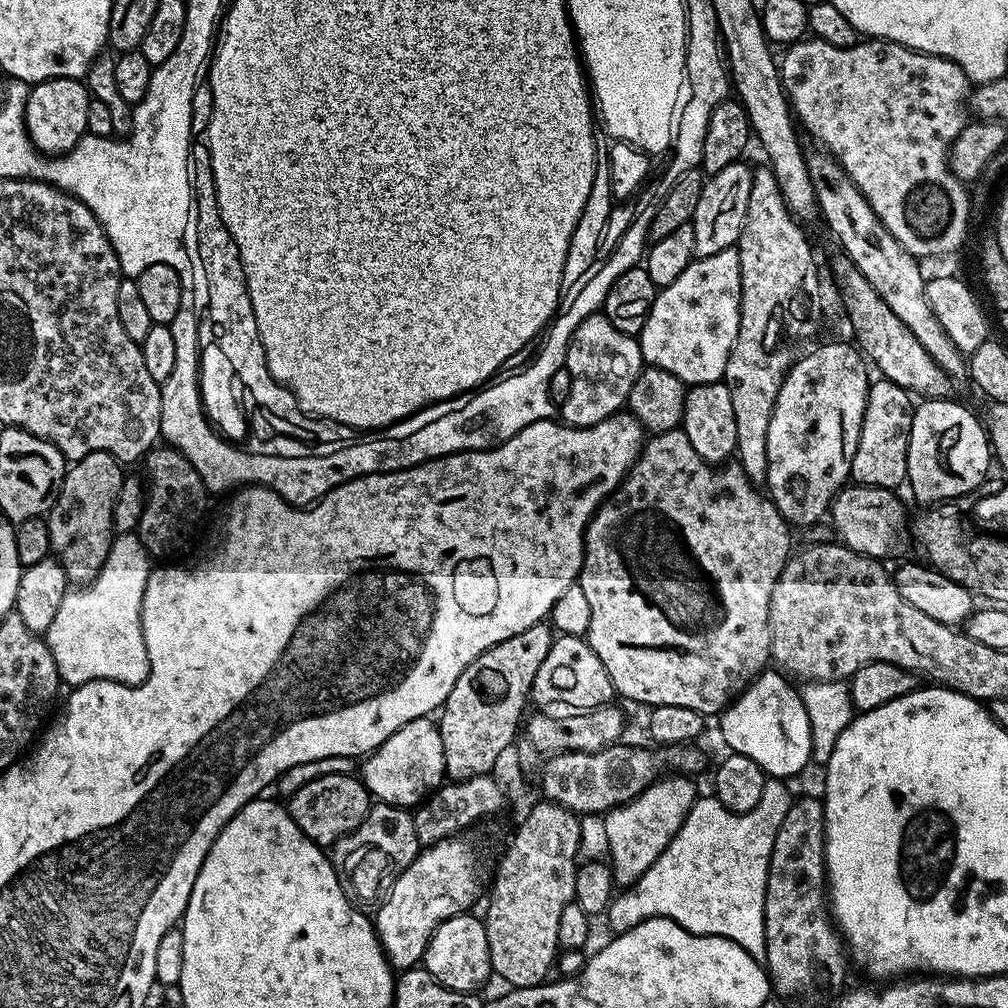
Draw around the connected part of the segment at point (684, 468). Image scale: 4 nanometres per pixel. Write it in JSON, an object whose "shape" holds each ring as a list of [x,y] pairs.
{"shape":[[[675,428],[669,432],[657,432],[645,443],[640,449],[640,455],[636,457],[635,464],[628,470],[627,476],[611,496],[596,509],[592,516],[592,521],[588,523],[588,529],[584,532],[584,561],[580,567],[580,575],[578,583],[582,586],[582,594],[586,594],[586,602],[590,602],[590,626],[588,627],[588,635],[586,637],[588,645],[594,650],[594,654],[598,654],[598,658],[602,662],[602,666],[606,670],[606,674],[610,674],[610,682],[617,697],[625,696],[628,700],[633,700],[636,704],[648,704],[647,706],[686,706],[686,710],[694,710],[701,714],[719,714],[760,675],[770,664],[770,653],[772,650],[772,639],[770,638],[770,626],[768,625],[768,615],[770,614],[770,594],[774,590],[774,586],[778,582],[778,578],[782,574],[782,570],[788,564],[792,548],[792,536],[790,533],[790,525],[785,520],[784,515],[772,505],[771,499],[757,485],[749,480],[748,475],[741,470],[739,463],[732,462],[727,466],[713,466],[698,454],[698,450],[694,450],[694,446],[690,446],[690,438],[686,438],[686,434],[680,428]]]}

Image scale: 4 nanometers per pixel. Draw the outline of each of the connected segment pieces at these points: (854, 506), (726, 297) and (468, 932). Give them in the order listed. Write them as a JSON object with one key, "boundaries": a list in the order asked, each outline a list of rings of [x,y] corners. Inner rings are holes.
{"boundaries":[[[[853,483],[845,486],[836,493],[832,499],[830,520],[832,516],[832,528],[836,531],[835,539],[844,547],[854,550],[863,556],[873,558],[885,558],[904,540],[904,504],[896,497],[897,493],[891,488],[879,488],[878,486],[866,486]]],[[[735,247],[693,259],[692,263],[686,266],[686,270],[682,270],[682,274],[678,274],[678,278],[670,282],[670,286],[657,291],[656,301],[652,303],[638,337],[643,363],[653,368],[668,370],[686,386],[723,381],[726,358],[730,358],[730,350],[738,338],[741,294],[742,270]]],[[[472,915],[455,916],[442,922],[438,930],[434,930],[422,961],[423,968],[439,984],[455,992],[476,992],[487,982],[488,976],[493,975],[483,919]]]]}

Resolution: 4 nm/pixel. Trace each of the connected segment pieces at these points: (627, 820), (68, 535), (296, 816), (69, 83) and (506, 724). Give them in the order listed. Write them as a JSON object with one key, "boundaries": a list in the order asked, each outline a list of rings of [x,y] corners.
{"boundaries":[[[[672,774],[667,778],[657,780],[628,804],[620,804],[603,817],[609,838],[607,855],[617,885],[635,884],[642,874],[646,874],[646,870],[650,870],[650,866],[654,866],[662,850],[666,850],[674,834],[684,825],[686,814],[698,799],[695,786],[688,781],[691,779],[680,774]]],[[[91,452],[86,454],[86,458],[75,461],[65,471],[60,493],[52,509],[46,513],[46,519],[48,521],[48,529],[50,530],[52,552],[58,557],[60,565],[64,568],[64,573],[67,574],[69,581],[73,585],[83,586],[89,584],[100,573],[106,558],[110,554],[110,546],[114,539],[112,515],[116,505],[116,495],[122,486],[124,478],[125,473],[122,471],[120,461],[115,460],[109,452]]],[[[338,770],[306,782],[306,786],[287,797],[286,807],[288,816],[306,838],[321,846],[331,846],[364,821],[370,807],[370,793],[360,778],[347,776],[344,770]]],[[[59,76],[31,85],[26,123],[33,145],[48,154],[63,154],[70,151],[88,131],[86,110],[89,99],[88,85],[80,78],[71,80]]],[[[541,622],[530,626],[530,630],[522,630],[522,634],[514,634],[506,638],[506,642],[498,642],[490,646],[462,674],[458,674],[458,682],[454,682],[454,690],[446,698],[443,708],[438,712],[442,750],[445,752],[445,773],[449,781],[469,780],[475,776],[487,776],[492,767],[500,760],[500,755],[508,748],[508,743],[516,736],[516,727],[521,727],[524,707],[530,704],[532,683],[538,674],[538,666],[546,662],[546,654],[550,654],[550,646],[554,639],[551,623]]]]}

